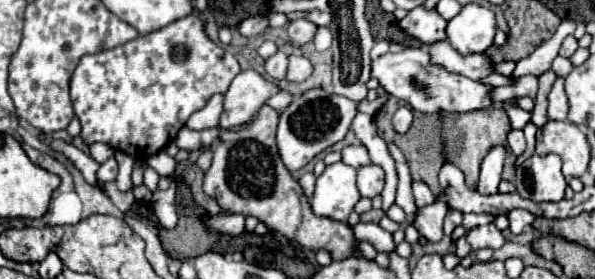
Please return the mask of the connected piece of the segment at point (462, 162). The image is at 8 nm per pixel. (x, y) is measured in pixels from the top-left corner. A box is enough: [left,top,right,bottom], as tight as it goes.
[441,108,511,188]

